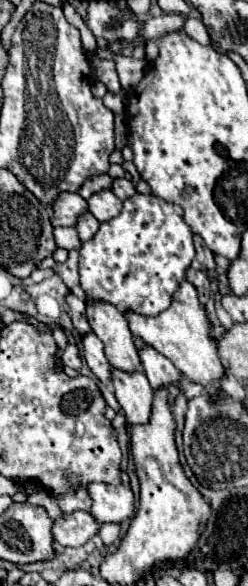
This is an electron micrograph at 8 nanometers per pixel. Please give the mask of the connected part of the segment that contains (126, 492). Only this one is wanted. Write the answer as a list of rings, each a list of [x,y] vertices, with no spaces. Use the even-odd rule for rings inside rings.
[[[90,483],[88,495],[92,499],[90,513],[98,523],[120,523],[134,513],[134,495],[132,489],[124,485],[106,485],[106,483]]]

